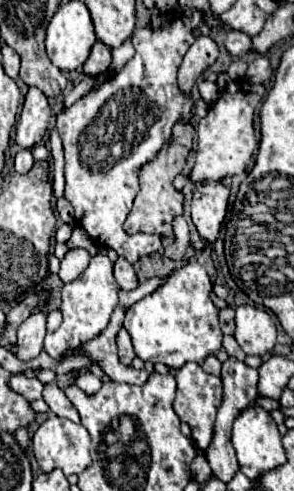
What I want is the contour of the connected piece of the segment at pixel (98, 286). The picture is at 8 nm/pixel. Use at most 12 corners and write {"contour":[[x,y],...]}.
{"contour":[[92,255],[62,287],[64,321],[45,336],[54,359],[84,353],[106,329],[118,283],[112,261]]}

